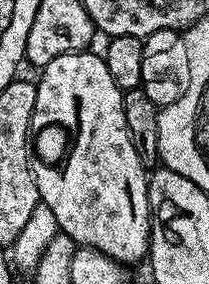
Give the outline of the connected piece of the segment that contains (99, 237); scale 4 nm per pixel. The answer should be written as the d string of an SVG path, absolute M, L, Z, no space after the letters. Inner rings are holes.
M84 50L82 52L61 54L57 58L53 58L53 62L49 62L41 69L40 76L43 77L38 77L35 85L37 102L35 103L35 113L31 119L31 131L34 133L33 152L38 159L32 163L31 169L37 182L40 201L45 206L49 206L49 210L53 210L53 218L57 218L57 226L62 235L74 240L76 245L84 248L95 248L101 254L113 258L117 263L130 266L130 264L137 263L142 256L144 259L151 247L151 207L149 206L149 194L147 193L149 172L141 158L138 157L133 142L130 140L130 134L126 126L125 110L123 109L124 89L119 88L117 82L113 82L113 74L109 74L109 66L105 66L102 55L95 53L94 56L93 53L94 51Z

